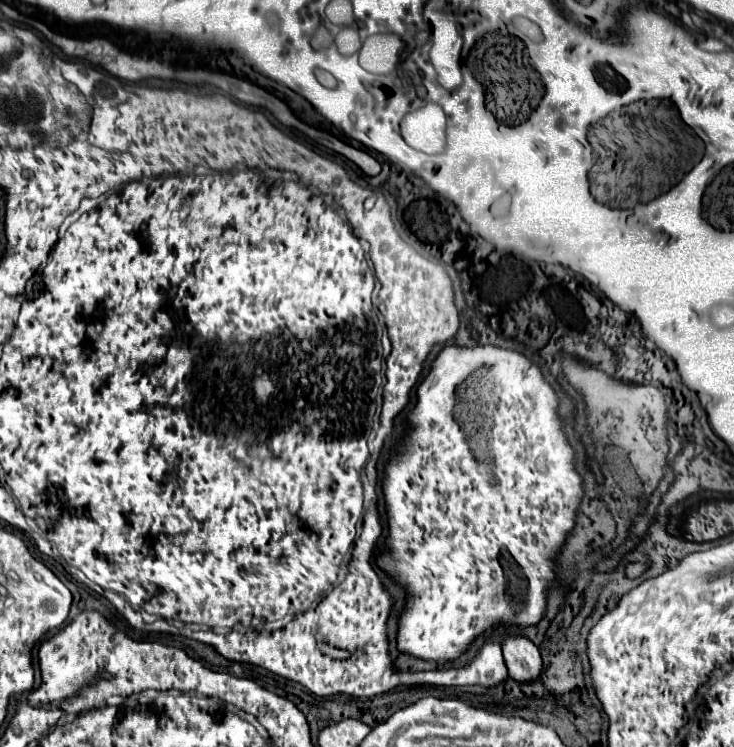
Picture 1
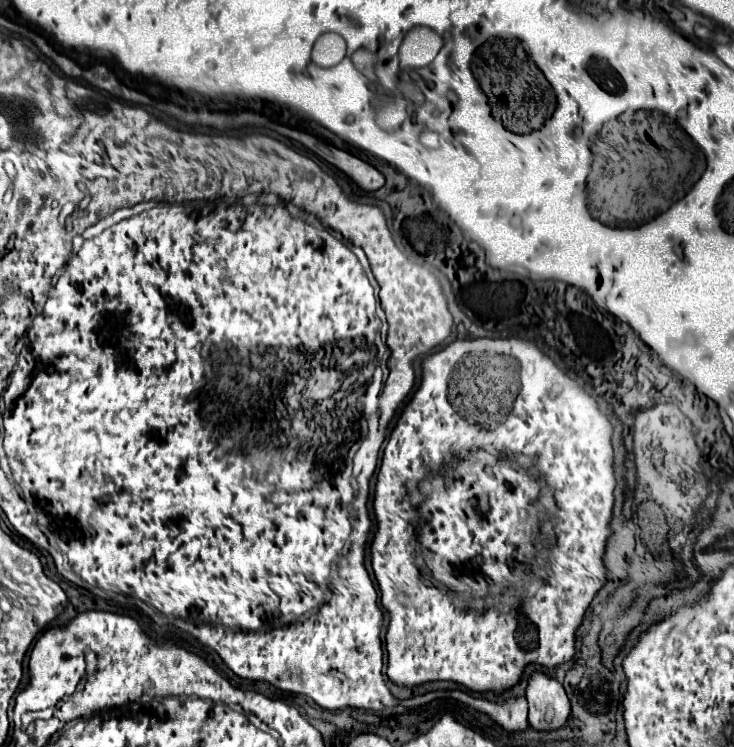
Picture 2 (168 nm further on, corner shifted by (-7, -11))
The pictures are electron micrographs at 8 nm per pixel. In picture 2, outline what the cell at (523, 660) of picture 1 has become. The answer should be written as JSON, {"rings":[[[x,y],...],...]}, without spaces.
{"rings":[[[532,672],[526,688],[526,700],[528,722],[536,730],[560,728],[570,716],[570,700],[562,684],[544,672]]]}

